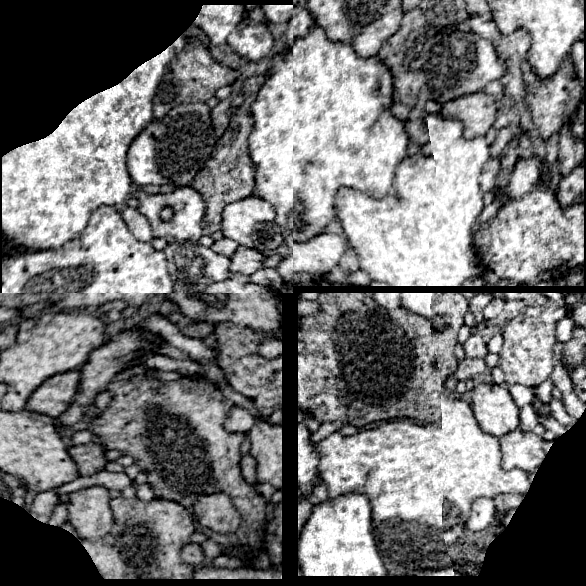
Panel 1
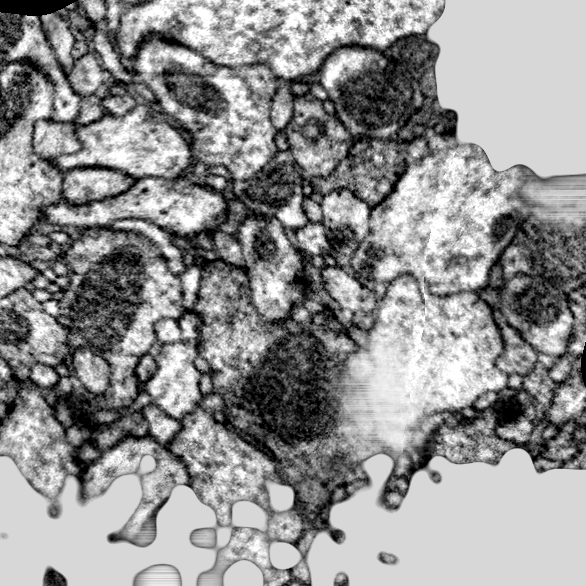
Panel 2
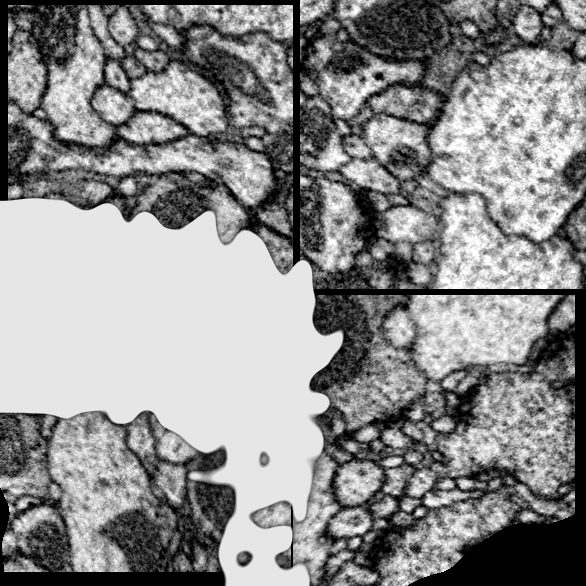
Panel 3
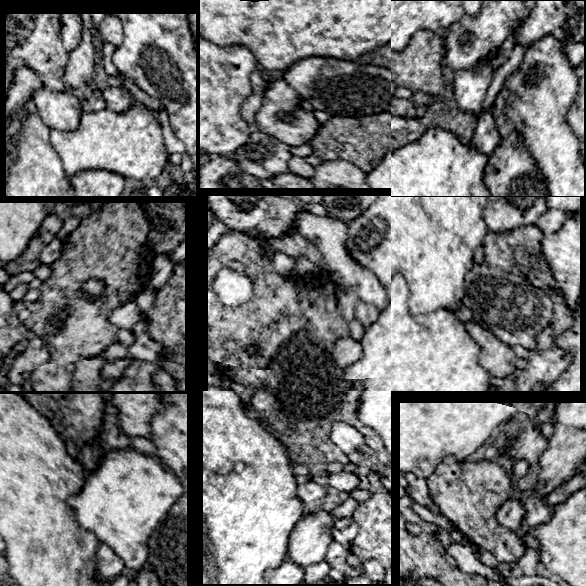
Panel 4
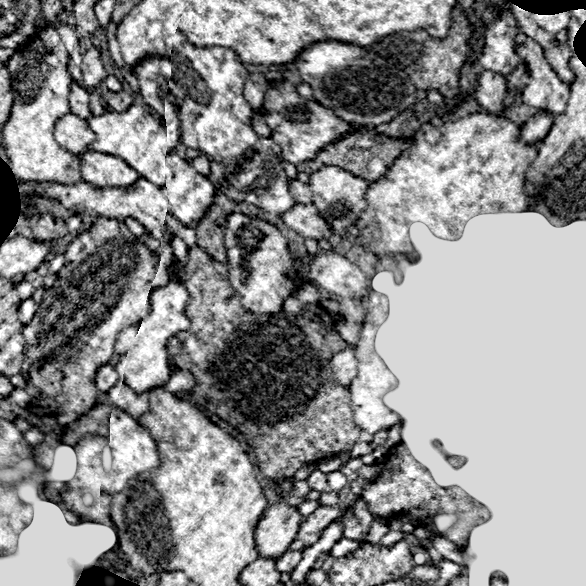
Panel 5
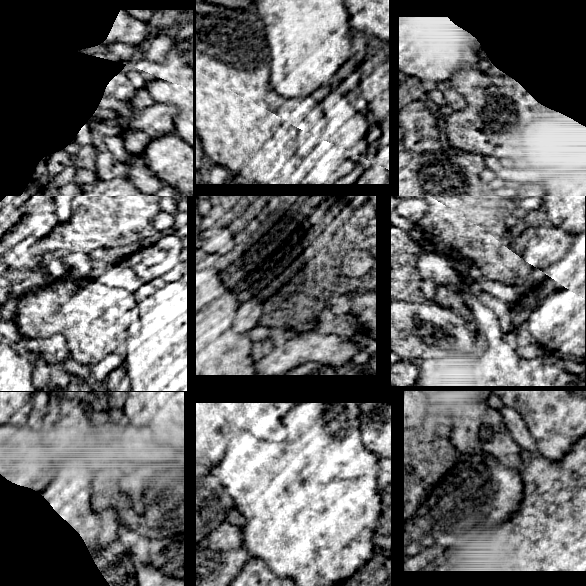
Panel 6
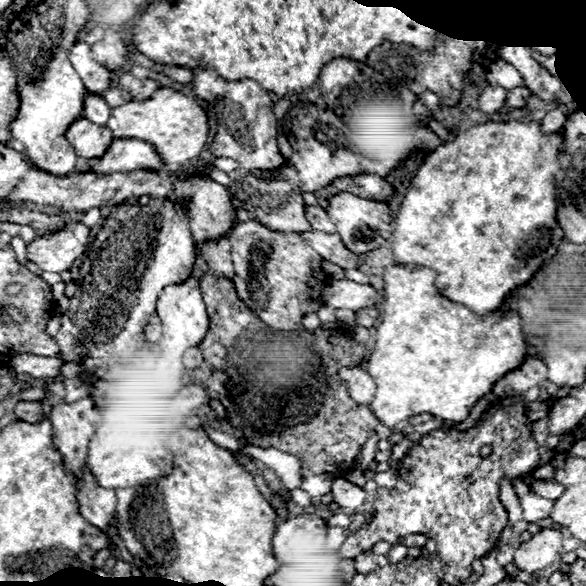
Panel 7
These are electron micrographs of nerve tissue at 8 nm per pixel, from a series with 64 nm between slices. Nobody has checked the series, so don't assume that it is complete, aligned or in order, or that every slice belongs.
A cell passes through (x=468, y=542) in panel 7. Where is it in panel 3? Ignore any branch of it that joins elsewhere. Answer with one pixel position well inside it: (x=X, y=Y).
(x=515, y=425)

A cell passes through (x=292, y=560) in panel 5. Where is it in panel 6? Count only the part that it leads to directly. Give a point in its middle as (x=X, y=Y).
(x=135, y=140)

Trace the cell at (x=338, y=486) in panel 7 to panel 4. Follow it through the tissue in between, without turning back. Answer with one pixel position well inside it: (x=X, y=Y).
(x=346, y=482)

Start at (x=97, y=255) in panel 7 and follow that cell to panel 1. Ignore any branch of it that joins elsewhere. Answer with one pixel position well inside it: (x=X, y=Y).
(x=172, y=426)

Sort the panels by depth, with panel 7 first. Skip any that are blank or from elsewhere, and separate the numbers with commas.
7, 3, 5, 2, 1, 6, 4

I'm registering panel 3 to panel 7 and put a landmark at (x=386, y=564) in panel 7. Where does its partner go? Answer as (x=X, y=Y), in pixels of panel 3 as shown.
(x=458, y=499)

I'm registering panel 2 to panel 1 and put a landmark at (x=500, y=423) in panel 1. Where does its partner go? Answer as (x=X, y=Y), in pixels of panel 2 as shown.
(x=301, y=573)

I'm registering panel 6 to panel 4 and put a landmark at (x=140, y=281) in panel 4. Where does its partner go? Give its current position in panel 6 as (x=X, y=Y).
(x=434, y=241)

